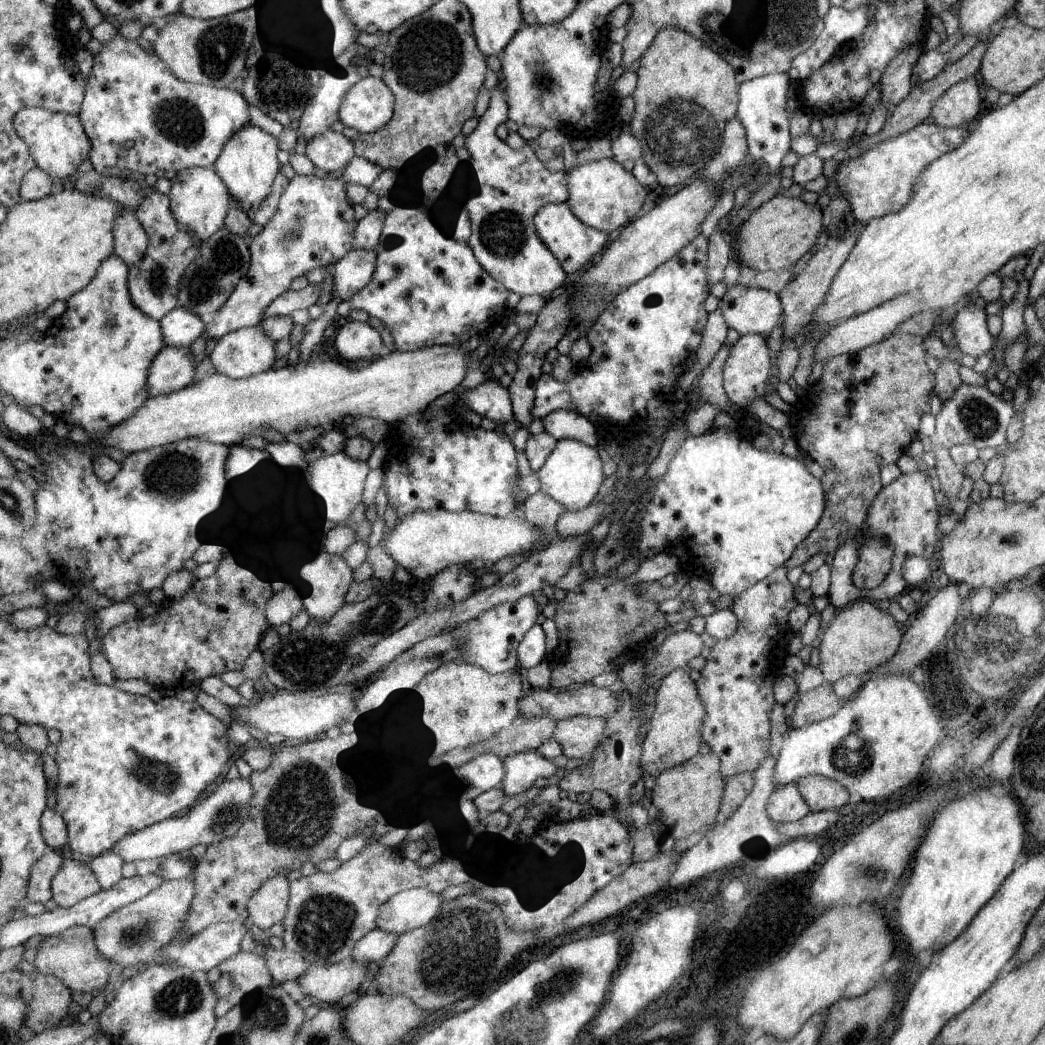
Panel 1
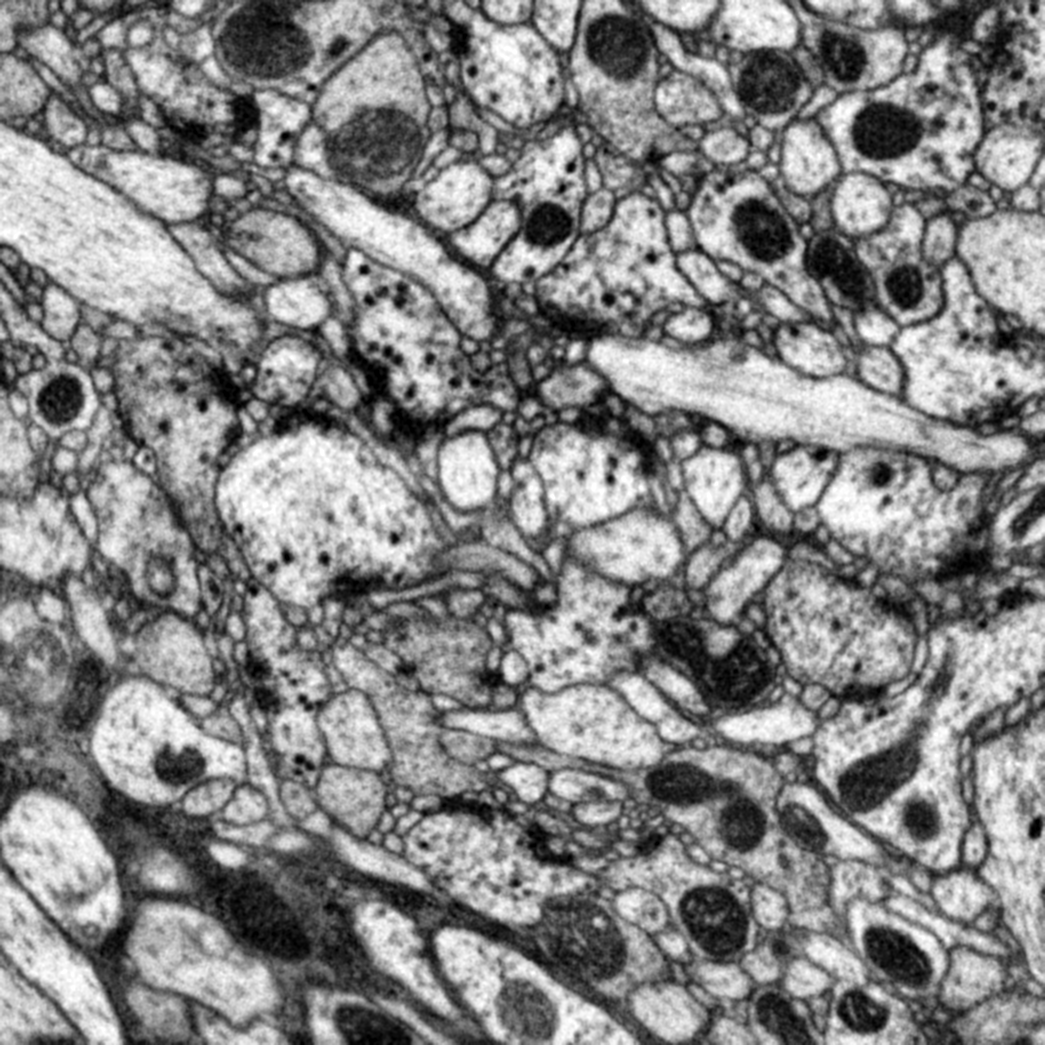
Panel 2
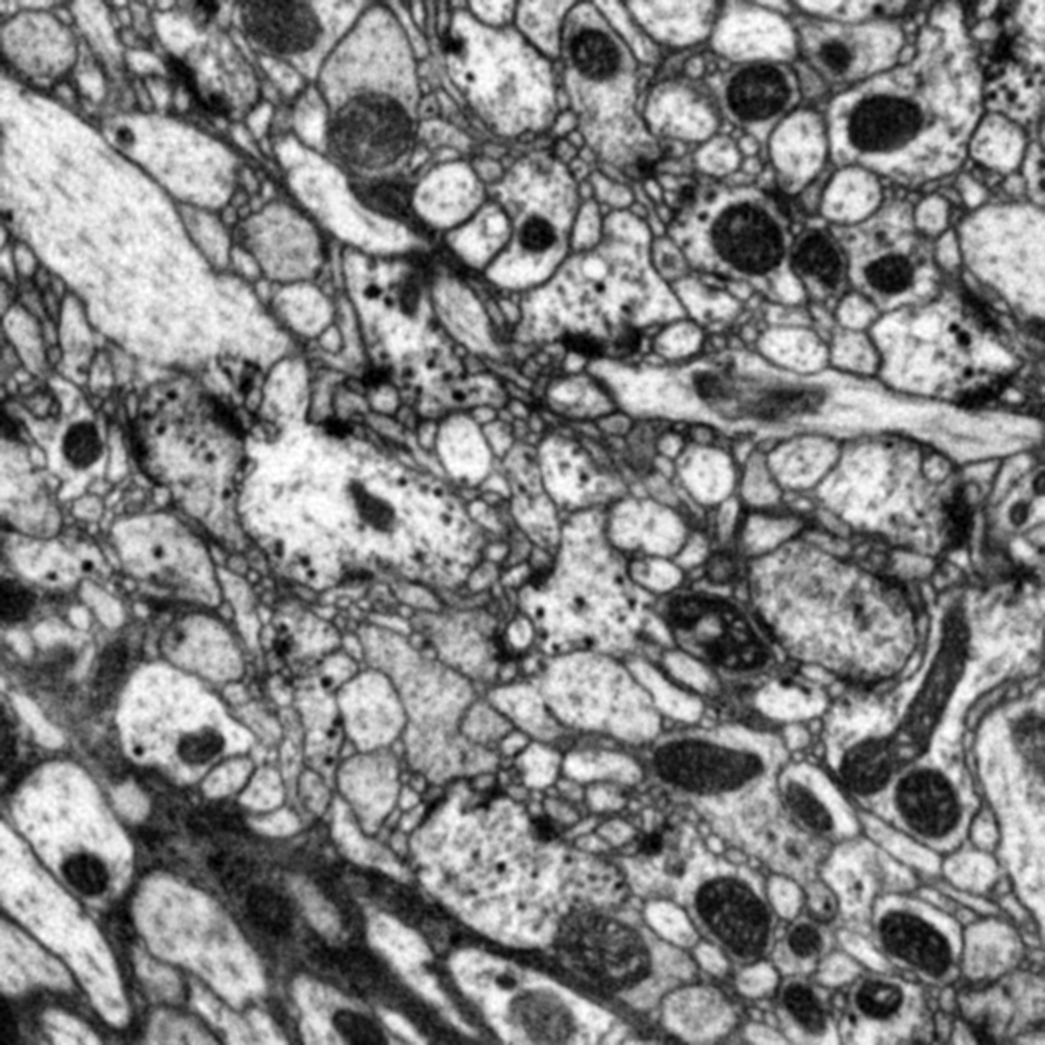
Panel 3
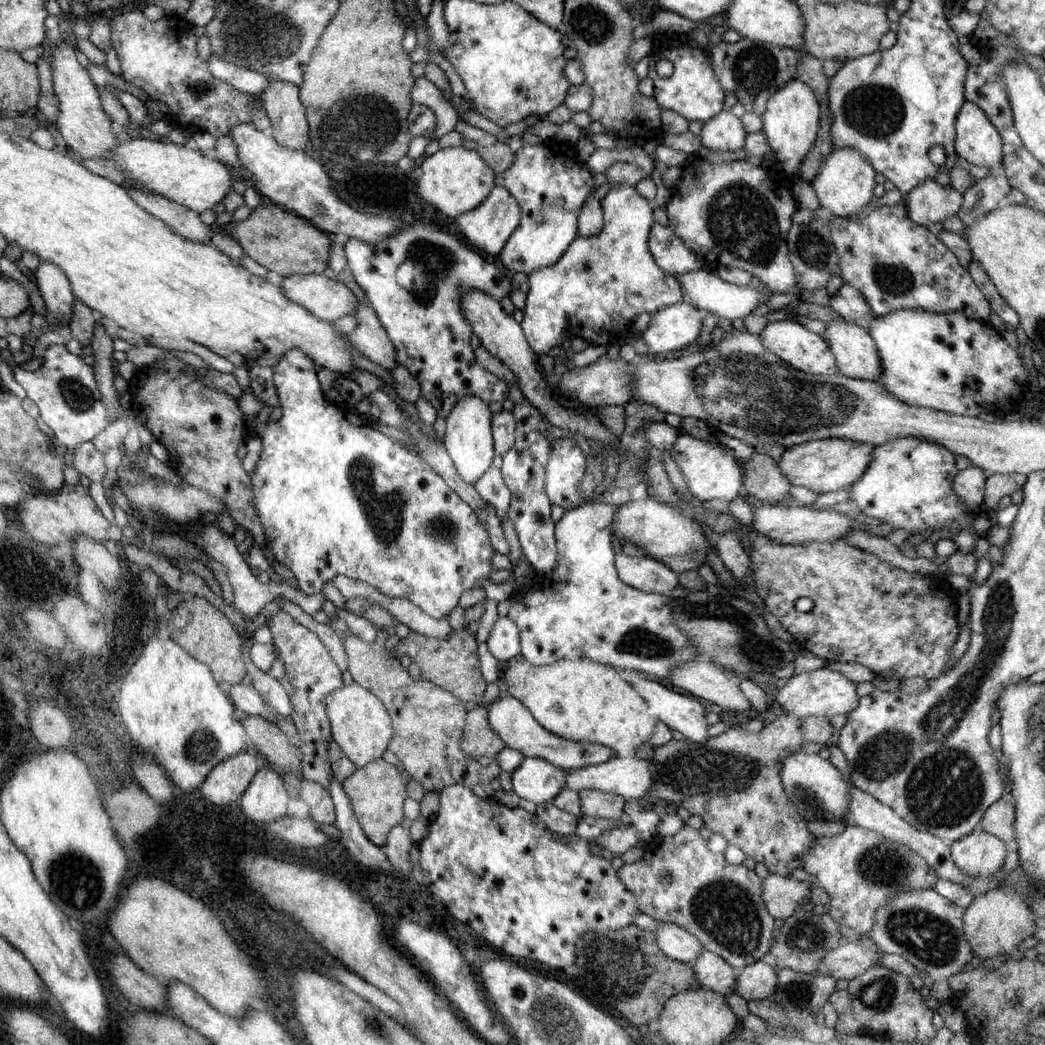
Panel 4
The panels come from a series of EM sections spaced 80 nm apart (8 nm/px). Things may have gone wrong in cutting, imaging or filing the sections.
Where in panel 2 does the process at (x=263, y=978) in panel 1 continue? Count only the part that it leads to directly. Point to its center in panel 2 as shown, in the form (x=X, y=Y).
(x=802, y=979)

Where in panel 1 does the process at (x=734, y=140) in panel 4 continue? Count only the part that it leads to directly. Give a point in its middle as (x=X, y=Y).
(x=329, y=151)

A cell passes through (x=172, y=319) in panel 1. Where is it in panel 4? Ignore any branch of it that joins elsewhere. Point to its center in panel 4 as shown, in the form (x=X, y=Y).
(x=849, y=301)

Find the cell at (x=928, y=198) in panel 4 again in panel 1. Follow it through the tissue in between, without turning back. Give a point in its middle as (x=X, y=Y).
(x=129, y=241)

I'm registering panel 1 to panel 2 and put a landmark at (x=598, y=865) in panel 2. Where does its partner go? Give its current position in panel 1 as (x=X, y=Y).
(x=442, y=870)

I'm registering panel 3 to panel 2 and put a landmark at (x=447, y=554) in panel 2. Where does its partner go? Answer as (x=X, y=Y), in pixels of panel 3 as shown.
(x=453, y=530)

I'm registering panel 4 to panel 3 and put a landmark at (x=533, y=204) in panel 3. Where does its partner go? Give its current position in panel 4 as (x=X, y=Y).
(x=537, y=185)

